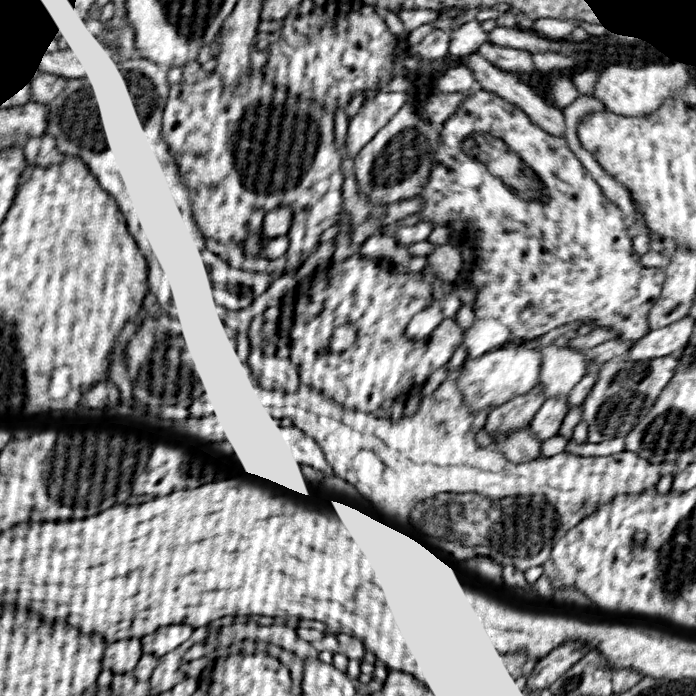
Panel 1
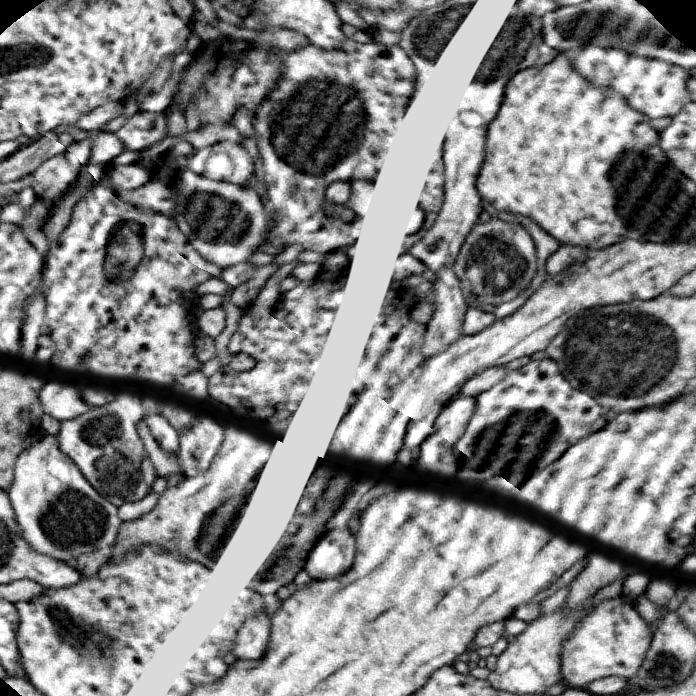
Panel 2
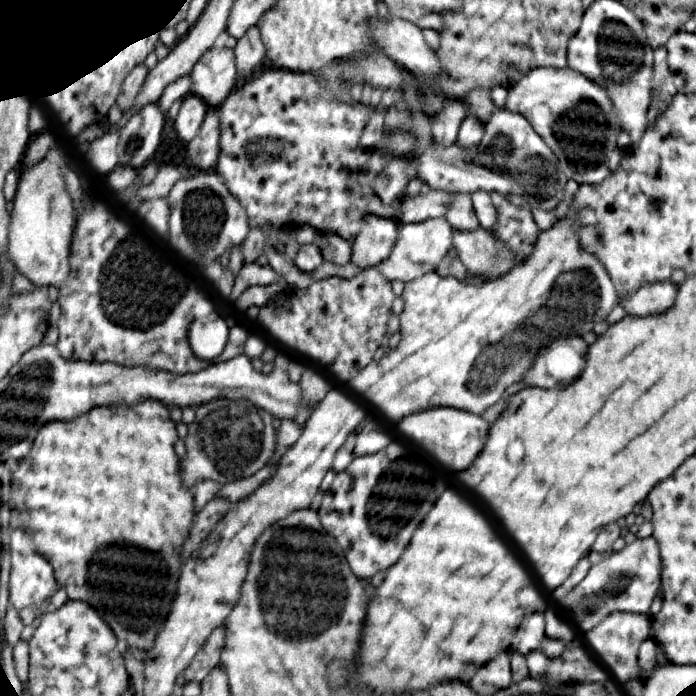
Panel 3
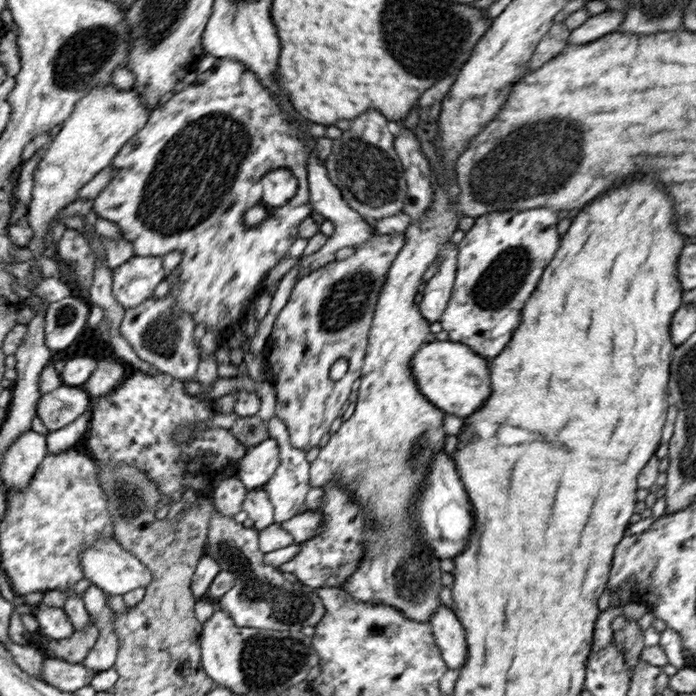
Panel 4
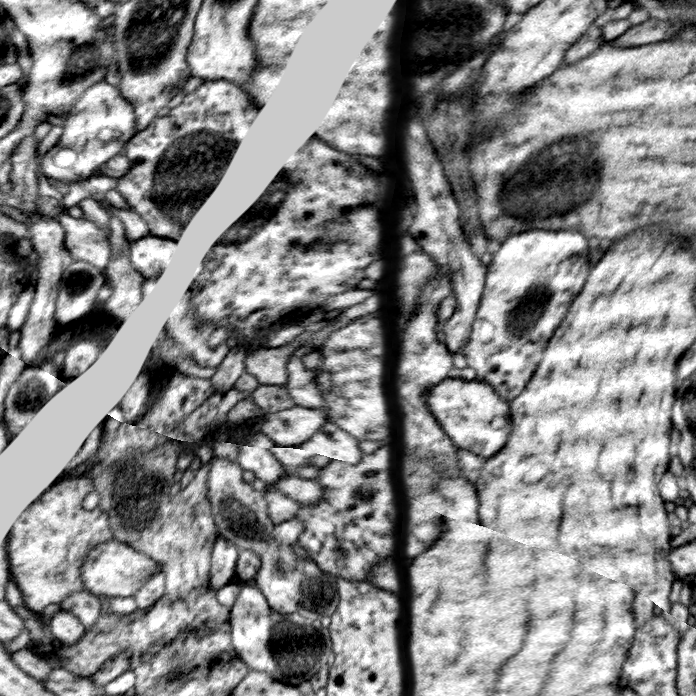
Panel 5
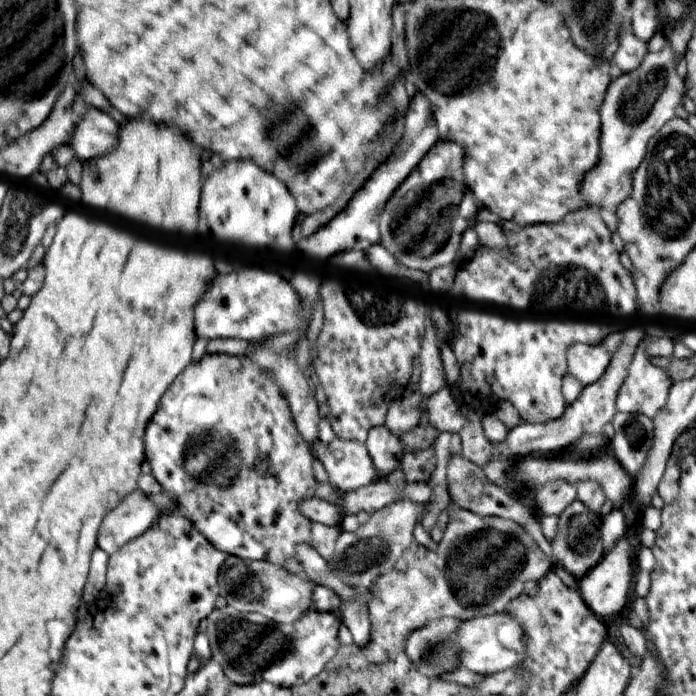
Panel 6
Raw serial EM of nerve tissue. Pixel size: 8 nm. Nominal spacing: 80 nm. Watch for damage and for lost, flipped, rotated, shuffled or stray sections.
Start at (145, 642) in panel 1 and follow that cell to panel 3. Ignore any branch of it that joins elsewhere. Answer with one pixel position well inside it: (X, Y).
(530, 633)

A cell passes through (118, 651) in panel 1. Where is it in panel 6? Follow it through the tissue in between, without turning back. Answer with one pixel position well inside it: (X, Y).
(96, 133)

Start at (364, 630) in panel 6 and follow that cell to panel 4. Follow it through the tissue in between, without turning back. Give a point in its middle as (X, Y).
(205, 571)

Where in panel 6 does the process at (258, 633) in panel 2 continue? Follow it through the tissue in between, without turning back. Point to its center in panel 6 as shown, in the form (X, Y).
(136, 513)

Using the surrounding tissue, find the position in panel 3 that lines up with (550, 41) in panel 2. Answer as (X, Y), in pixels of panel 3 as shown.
(4, 466)

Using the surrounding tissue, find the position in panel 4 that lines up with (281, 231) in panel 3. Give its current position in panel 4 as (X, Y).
(218, 394)

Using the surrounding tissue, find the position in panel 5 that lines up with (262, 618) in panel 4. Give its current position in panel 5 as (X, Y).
(292, 604)

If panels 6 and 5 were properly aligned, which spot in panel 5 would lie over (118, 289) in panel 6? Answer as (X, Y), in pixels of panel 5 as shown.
(581, 454)

